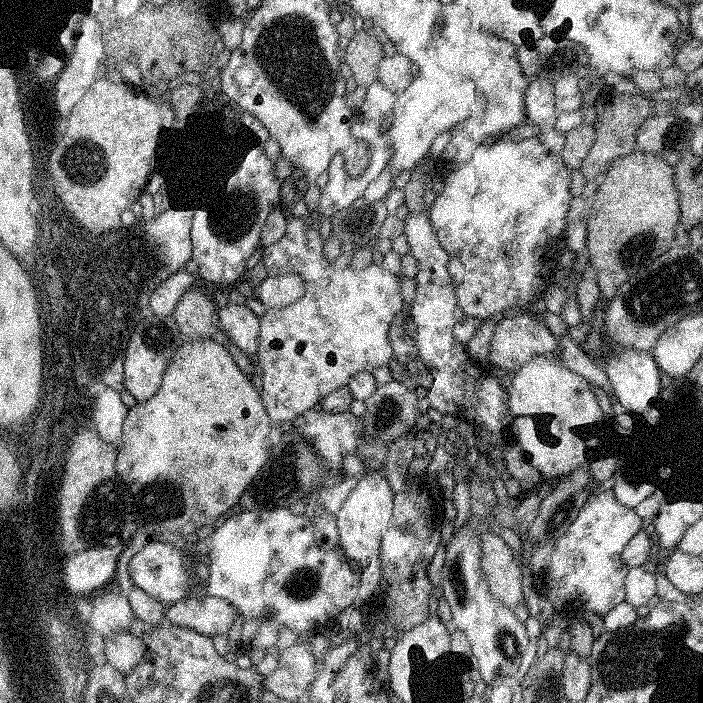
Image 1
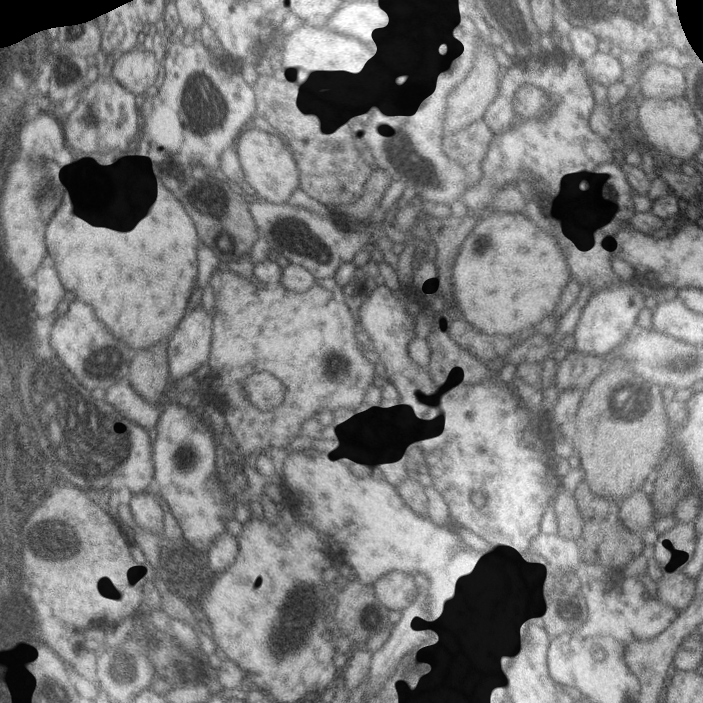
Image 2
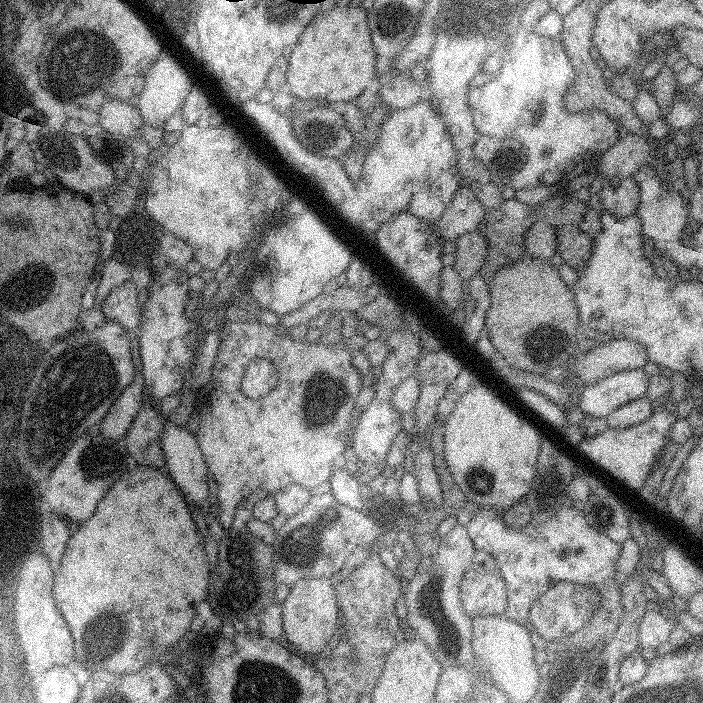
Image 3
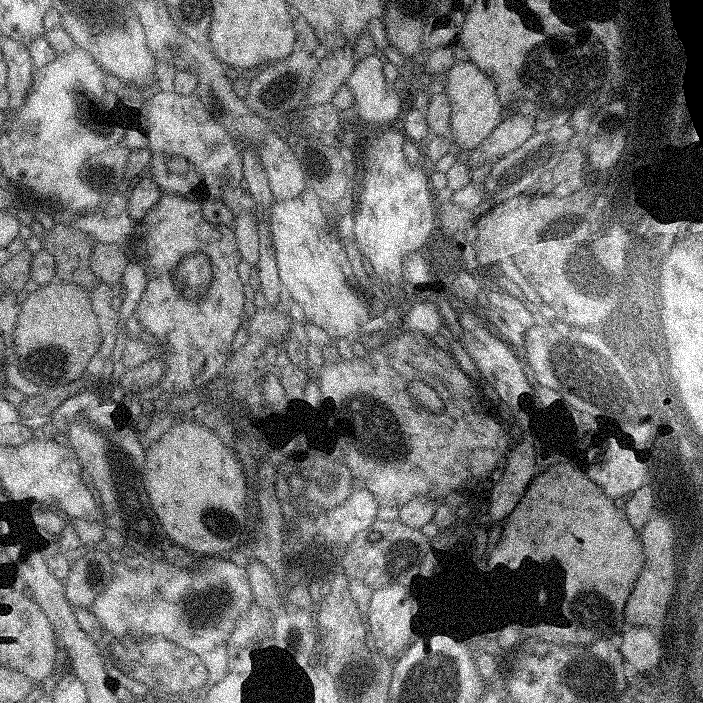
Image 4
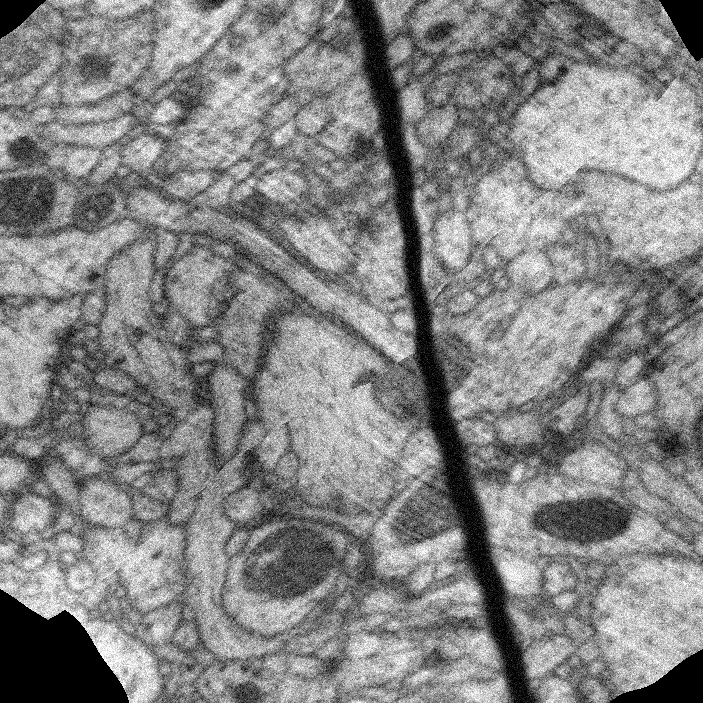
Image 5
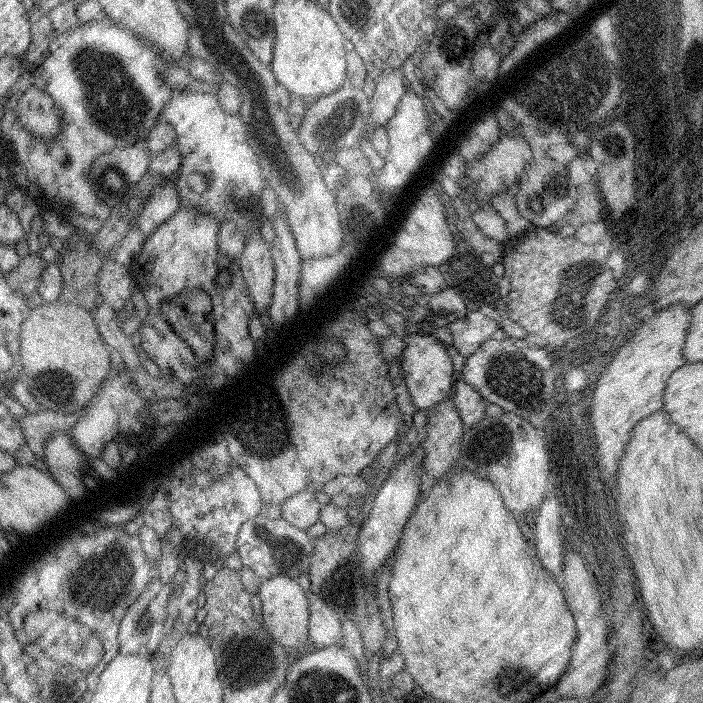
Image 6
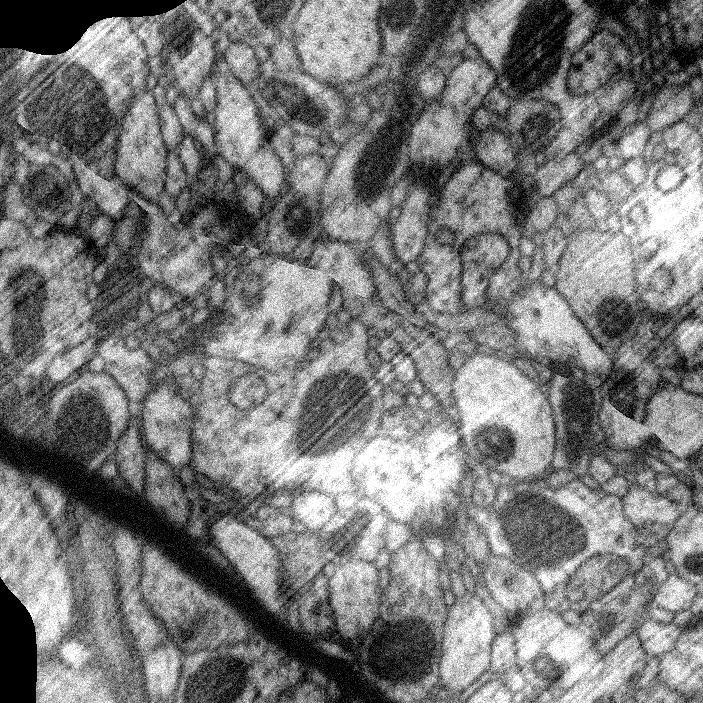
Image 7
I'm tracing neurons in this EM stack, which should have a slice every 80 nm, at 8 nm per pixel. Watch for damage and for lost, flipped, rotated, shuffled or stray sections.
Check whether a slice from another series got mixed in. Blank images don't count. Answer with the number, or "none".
5

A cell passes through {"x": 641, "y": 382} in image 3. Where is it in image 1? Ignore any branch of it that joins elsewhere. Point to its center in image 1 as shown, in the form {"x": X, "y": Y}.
{"x": 674, "y": 352}

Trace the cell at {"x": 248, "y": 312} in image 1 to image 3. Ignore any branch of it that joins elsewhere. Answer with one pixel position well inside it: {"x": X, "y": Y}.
{"x": 184, "y": 461}

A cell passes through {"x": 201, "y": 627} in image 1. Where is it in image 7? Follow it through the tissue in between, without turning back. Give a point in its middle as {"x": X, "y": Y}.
{"x": 305, "y": 700}

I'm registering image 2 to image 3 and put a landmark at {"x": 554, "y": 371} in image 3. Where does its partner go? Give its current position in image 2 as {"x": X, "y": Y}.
{"x": 635, "y": 363}

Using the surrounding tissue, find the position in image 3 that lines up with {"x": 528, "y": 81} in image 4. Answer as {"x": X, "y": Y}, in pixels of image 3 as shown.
{"x": 114, "y": 72}

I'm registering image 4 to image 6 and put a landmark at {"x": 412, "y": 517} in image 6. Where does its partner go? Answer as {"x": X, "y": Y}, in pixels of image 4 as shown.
{"x": 520, "y": 506}

